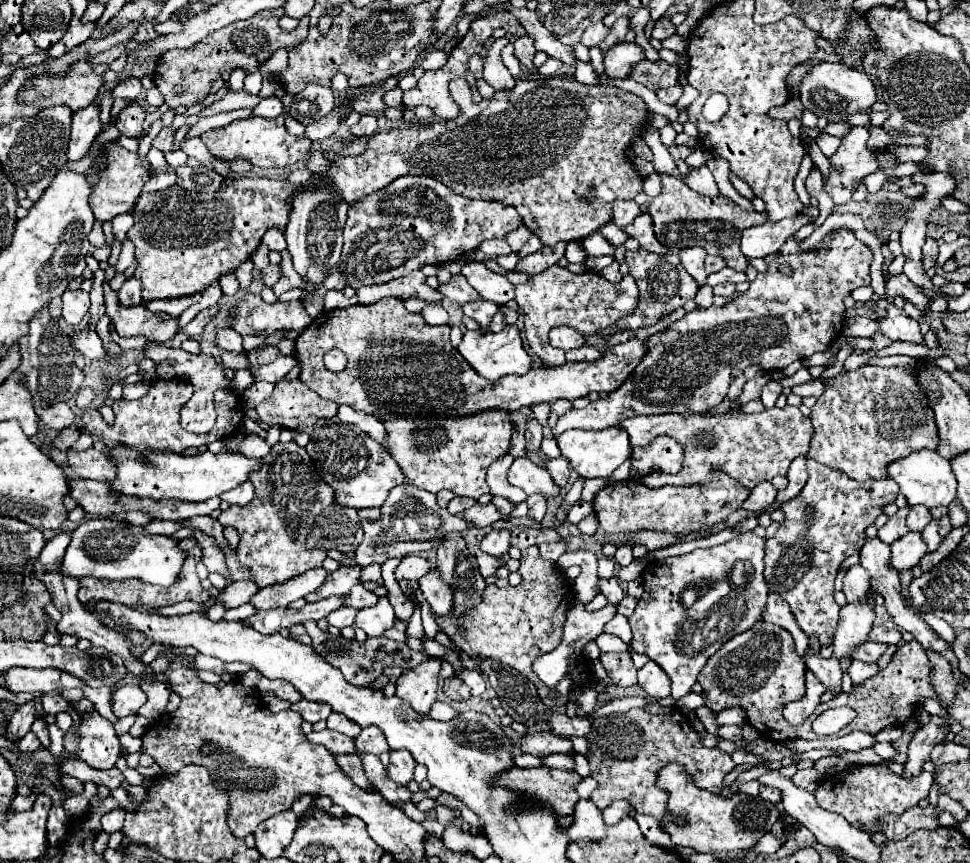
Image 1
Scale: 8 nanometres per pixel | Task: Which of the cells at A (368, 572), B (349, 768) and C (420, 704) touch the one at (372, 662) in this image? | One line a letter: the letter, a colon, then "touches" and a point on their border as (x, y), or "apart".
A: apart
B: apart
C: touches (417, 665)

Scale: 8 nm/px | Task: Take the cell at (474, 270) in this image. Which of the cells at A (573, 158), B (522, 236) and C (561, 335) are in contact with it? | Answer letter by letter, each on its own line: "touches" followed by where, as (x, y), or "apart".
A: apart
B: apart
C: apart

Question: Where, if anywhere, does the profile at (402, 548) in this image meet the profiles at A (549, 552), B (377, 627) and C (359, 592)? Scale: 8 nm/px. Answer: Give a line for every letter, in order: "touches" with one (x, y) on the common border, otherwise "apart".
A: apart
B: apart
C: apart

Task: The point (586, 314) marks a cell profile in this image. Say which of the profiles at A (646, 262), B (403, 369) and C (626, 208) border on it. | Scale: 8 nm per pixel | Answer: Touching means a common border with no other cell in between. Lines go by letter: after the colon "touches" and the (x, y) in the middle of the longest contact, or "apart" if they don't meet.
A: touches (638, 299)
B: touches (553, 365)
C: apart

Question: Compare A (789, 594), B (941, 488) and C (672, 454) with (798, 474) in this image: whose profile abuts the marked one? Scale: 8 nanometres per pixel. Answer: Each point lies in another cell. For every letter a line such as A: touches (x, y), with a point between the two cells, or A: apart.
A: touches (804, 484)
B: apart
C: apart

